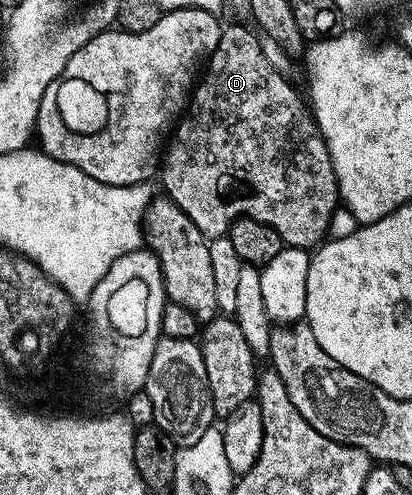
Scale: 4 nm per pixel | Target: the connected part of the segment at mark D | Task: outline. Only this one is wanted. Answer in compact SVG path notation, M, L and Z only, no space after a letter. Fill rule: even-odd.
M229 24L222 28L219 43L164 150L159 178L164 196L190 217L206 239L226 236L235 222L248 219L271 227L286 246L309 251L326 240L337 205L339 209L335 167L306 98L293 90L282 70L267 63L262 38L250 29Z

